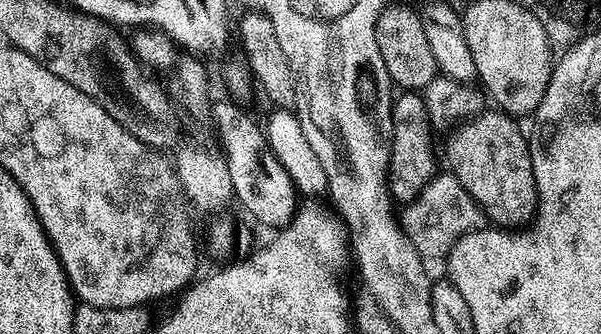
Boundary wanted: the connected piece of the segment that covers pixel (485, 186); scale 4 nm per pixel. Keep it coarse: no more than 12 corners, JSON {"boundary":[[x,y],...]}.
{"boundary":[[516,120],[458,124],[448,172],[494,226],[537,212],[529,142]]}

